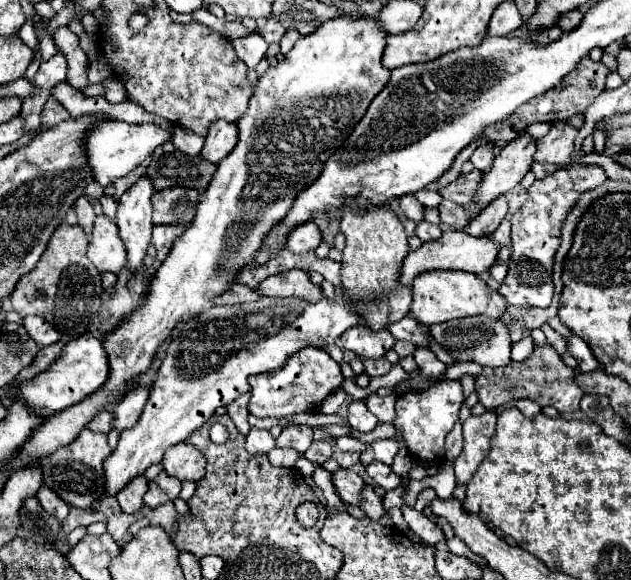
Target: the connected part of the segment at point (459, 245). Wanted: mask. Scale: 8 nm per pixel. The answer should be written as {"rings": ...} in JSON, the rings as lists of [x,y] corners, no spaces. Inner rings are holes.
{"rings":[[[450,229],[438,241],[424,243],[420,249],[408,253],[408,257],[404,259],[404,265],[402,265],[400,281],[410,285],[412,279],[418,273],[430,271],[430,269],[454,269],[454,271],[468,271],[468,273],[476,273],[478,275],[478,273],[490,269],[496,263],[498,249],[500,249],[500,245],[496,245],[490,237],[472,237],[472,235],[464,233],[464,231]]]}

